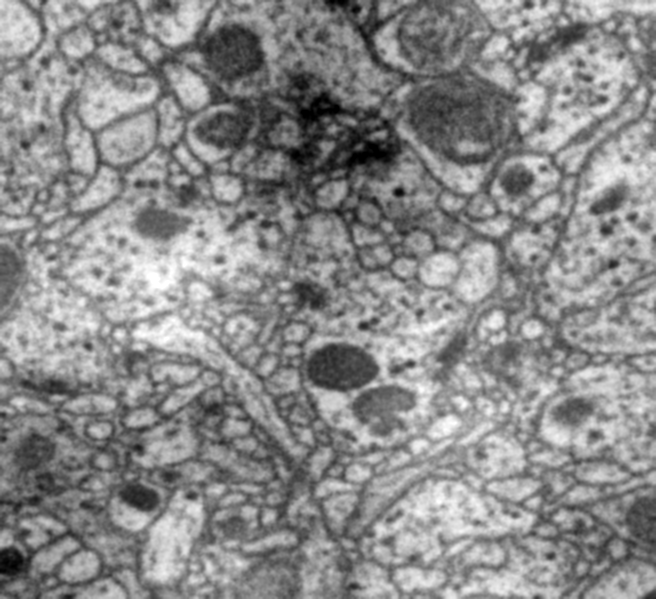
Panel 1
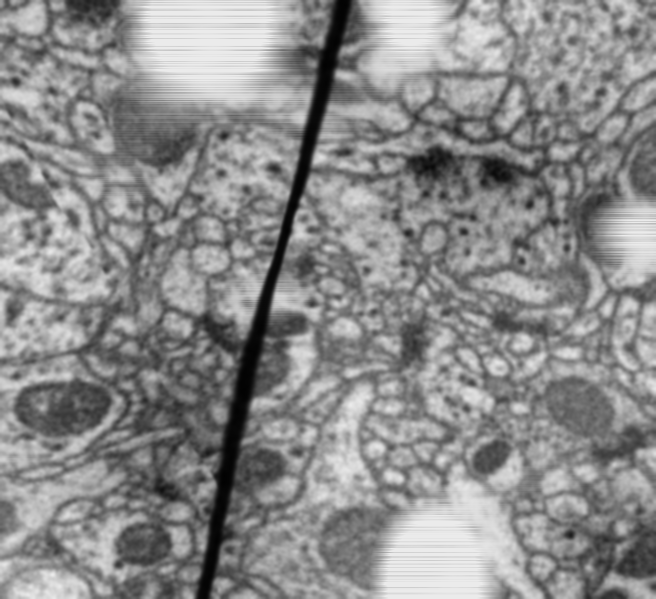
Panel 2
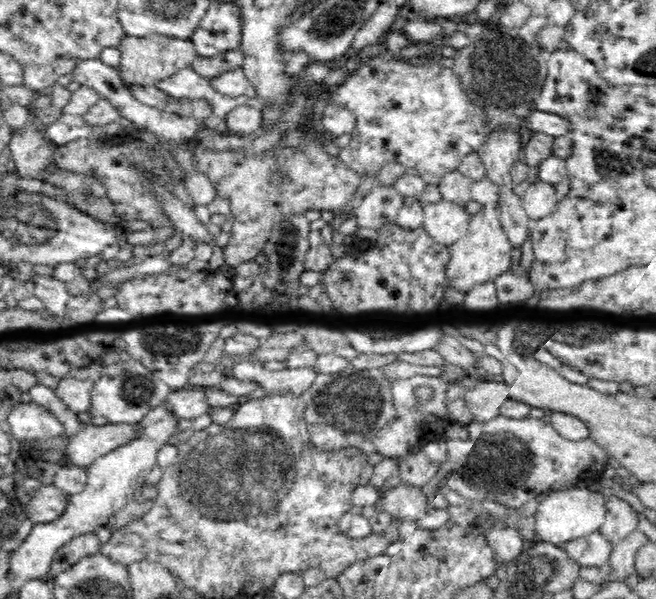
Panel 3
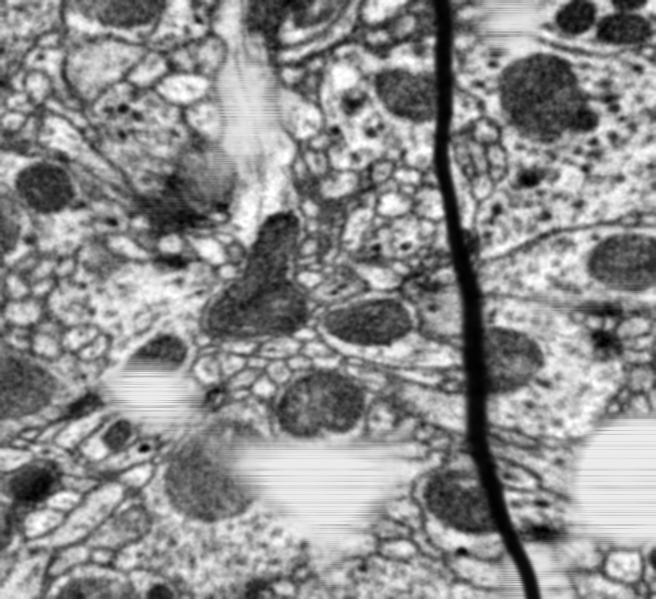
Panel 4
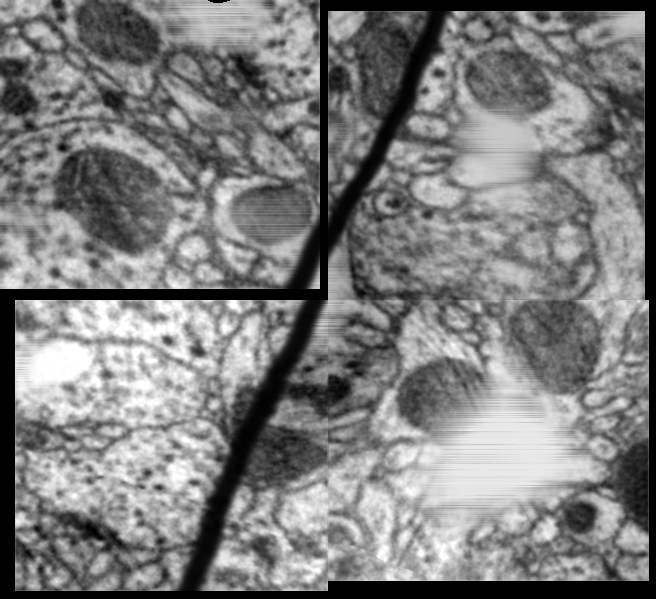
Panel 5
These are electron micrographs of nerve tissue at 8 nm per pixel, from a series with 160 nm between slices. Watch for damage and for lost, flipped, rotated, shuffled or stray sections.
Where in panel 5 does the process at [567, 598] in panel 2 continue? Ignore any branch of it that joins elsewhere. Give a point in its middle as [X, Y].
[633, 569]

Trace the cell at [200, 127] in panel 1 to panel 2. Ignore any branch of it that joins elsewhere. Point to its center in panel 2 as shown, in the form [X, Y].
[336, 90]

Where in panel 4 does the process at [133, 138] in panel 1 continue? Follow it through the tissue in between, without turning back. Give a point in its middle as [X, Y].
[91, 68]

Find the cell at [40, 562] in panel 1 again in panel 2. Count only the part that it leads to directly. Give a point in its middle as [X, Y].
[557, 480]

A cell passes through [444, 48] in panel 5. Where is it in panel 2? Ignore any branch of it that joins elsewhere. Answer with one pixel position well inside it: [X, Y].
[418, 90]

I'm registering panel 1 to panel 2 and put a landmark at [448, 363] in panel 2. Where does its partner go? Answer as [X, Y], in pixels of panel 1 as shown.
[187, 415]

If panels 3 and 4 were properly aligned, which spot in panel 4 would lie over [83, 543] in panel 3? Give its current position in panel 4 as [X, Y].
[75, 554]

